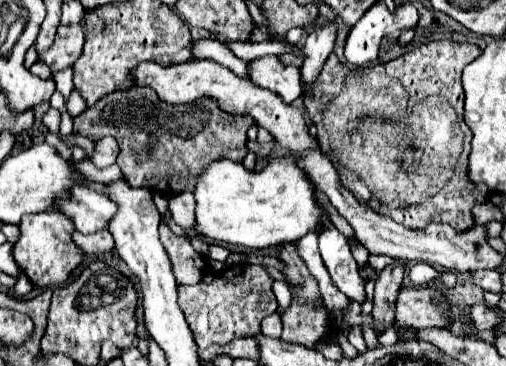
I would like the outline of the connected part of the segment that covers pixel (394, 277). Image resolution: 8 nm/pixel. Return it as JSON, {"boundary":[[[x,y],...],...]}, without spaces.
{"boundary":[[[396,262],[386,266],[378,274],[376,290],[374,290],[374,308],[372,308],[372,316],[376,318],[378,330],[382,330],[382,326],[392,326],[394,322],[394,302],[402,286],[404,268],[406,268],[404,264]]]}

